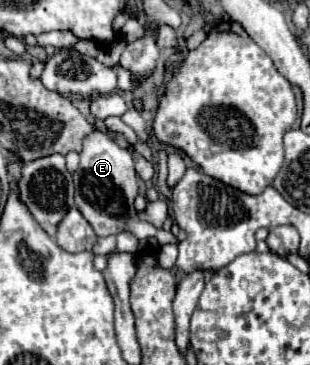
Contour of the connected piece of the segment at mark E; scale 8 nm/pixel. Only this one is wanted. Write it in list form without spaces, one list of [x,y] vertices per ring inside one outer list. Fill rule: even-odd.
[[[94,129],[90,135],[84,137],[84,145],[80,151],[80,167],[74,173],[76,185],[76,205],[78,211],[86,217],[86,221],[94,227],[96,235],[112,235],[120,231],[132,231],[138,239],[152,237],[156,229],[150,223],[144,223],[136,217],[134,199],[138,195],[136,171],[132,155],[118,147],[110,133]]]

